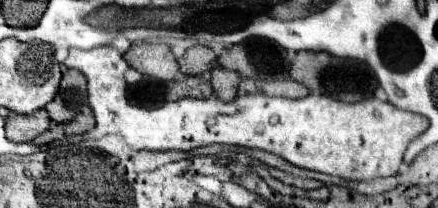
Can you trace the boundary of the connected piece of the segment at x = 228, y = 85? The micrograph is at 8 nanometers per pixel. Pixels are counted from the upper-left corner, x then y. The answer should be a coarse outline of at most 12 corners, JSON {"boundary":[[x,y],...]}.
{"boundary":[[223,67],[211,71],[211,85],[221,101],[237,95],[241,77]]}

